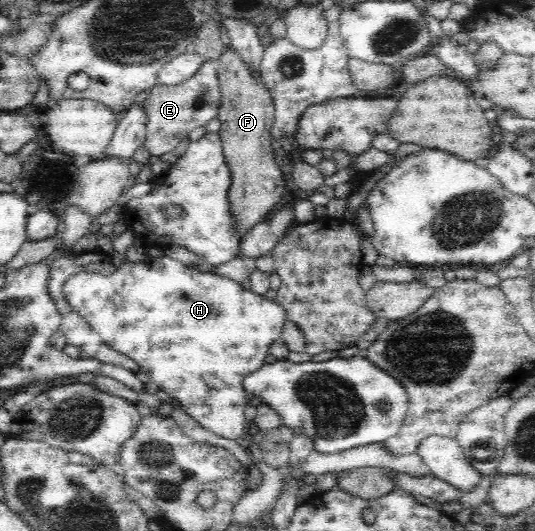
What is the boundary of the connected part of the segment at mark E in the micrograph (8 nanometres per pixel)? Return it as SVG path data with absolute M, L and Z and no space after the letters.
M206 60L203 68L199 72L181 84L165 87L161 84L155 84L150 90L149 98L145 100L145 111L147 111L146 118L146 139L144 146L153 156L161 156L171 152L174 148L179 146L179 142L191 130L199 128L207 124L209 120L218 116L218 109L220 108L220 87L216 71L210 66L210 62Z

